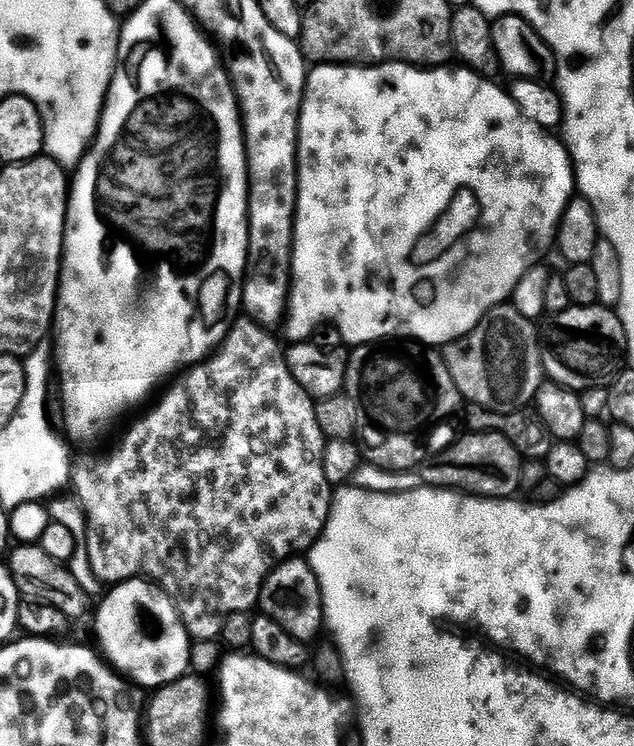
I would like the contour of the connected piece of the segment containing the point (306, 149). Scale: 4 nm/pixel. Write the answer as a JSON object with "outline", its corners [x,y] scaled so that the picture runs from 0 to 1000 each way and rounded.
{"outline":[[[508,86],[494,90],[484,98],[479,114],[479,137],[473,142],[473,186],[467,189],[467,300],[464,308],[464,324],[461,326],[461,383],[454,393],[454,416],[448,445],[461,454],[461,458],[486,458],[486,456],[509,434],[525,434],[536,444],[539,454],[549,464],[571,461],[590,461],[595,458],[618,458],[623,450],[639,450],[644,456],[664,456],[669,464],[699,464],[716,460],[722,453],[741,448],[754,432],[773,416],[789,412],[790,408],[806,403],[812,386],[828,379],[833,363],[856,346],[864,338],[864,331],[872,331],[877,311],[883,306],[883,294],[893,282],[893,276],[905,267],[910,256],[909,233],[902,228],[902,214],[896,209],[896,201],[882,186],[877,188],[869,176],[860,174],[825,155],[823,147],[808,134],[800,122],[795,123],[782,114],[781,106],[768,102],[756,102],[743,91],[730,88],[692,91],[651,91],[648,86],[595,86],[591,88],[525,88]]]}

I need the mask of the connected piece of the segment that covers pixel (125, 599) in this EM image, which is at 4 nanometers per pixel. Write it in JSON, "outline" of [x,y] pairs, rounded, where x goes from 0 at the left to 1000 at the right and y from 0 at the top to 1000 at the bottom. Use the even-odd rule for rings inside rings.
{"outline":[[[226,775],[194,777],[191,783],[172,787],[166,794],[170,795],[151,820],[151,853],[158,857],[156,873],[185,902],[194,903],[210,918],[222,917],[224,921],[233,922],[232,925],[259,922],[268,914],[298,905],[297,889],[303,885],[306,863],[274,807],[251,783]]]}

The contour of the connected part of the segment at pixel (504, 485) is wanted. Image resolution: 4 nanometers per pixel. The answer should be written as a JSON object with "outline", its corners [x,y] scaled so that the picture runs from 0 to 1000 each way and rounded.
{"outline":[[[784,579],[732,582],[721,595],[697,602],[680,617],[681,613],[659,627],[659,634],[674,653],[730,660],[741,665],[762,665],[767,670],[800,670],[822,658],[820,605]]]}

